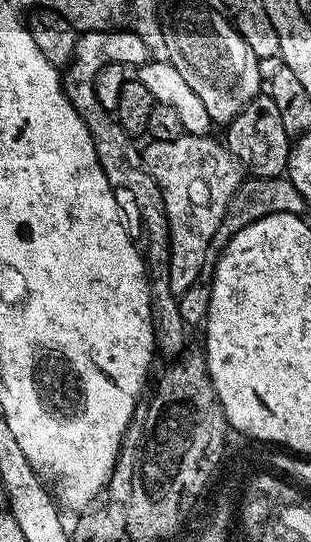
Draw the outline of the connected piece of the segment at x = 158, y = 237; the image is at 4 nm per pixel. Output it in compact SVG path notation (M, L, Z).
M90 29L81 32L76 38L76 47L72 56L72 64L67 66L62 73L62 84L64 94L70 99L70 103L74 107L74 111L78 111L78 115L82 119L82 123L86 123L86 127L90 131L90 135L94 139L94 149L100 157L104 174L108 177L113 190L129 193L132 201L136 204L136 213L140 216L140 225L144 228L144 245L142 241L142 256L144 264L148 270L148 287L152 290L152 329L156 332L156 348L159 356L162 358L176 359L184 352L186 342L184 342L184 332L186 326L179 314L179 303L177 294L173 293L170 287L170 255L172 247L168 244L168 214L164 212L164 196L160 190L159 183L152 178L150 171L144 166L144 154L141 146L134 143L134 138L123 130L116 120L115 116L106 108L102 107L98 95L94 92L94 79L98 77L98 71L102 71L102 67L106 67L110 63L118 63L125 67L139 67L145 65L150 59L150 50L146 43L142 43L142 39L137 33L130 29Z

